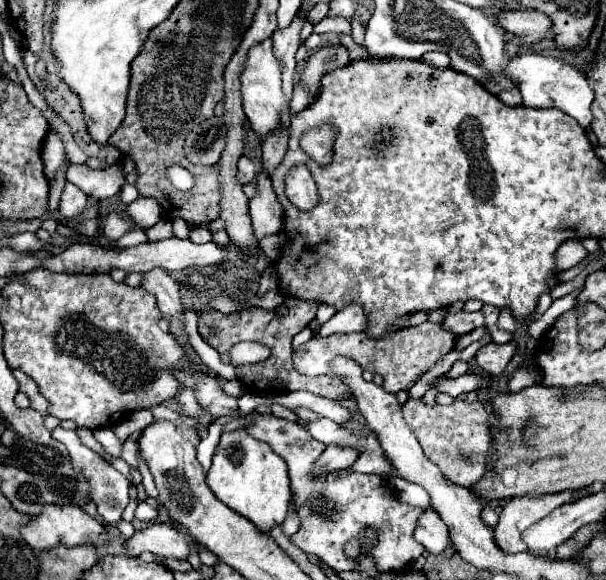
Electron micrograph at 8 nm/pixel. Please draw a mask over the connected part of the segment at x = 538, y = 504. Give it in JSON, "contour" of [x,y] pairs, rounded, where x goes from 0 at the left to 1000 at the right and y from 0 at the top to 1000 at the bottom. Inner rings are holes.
{"contour":[[[967,843],[954,847],[927,847],[914,853],[894,853],[894,857],[848,857],[828,881],[822,905],[815,909],[815,926],[828,950],[835,953],[858,953],[871,950],[868,936],[861,933],[865,912],[871,912],[878,902],[898,895],[911,878],[944,867],[957,857],[970,853]]]}

